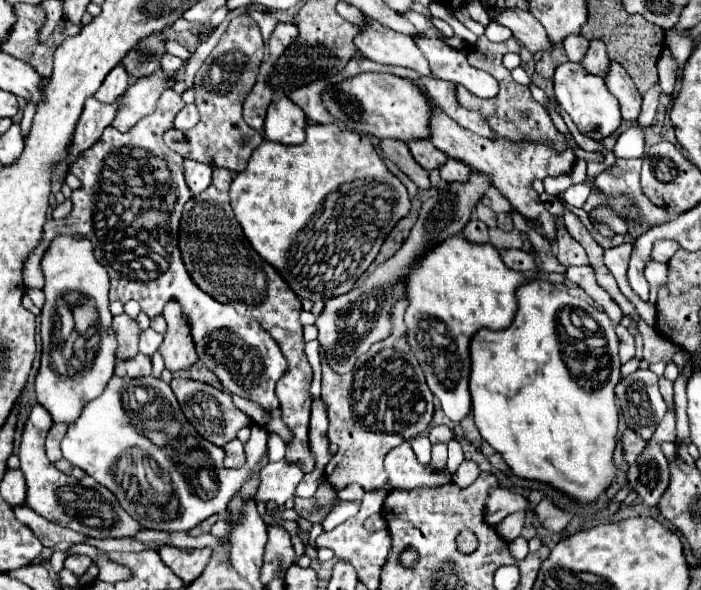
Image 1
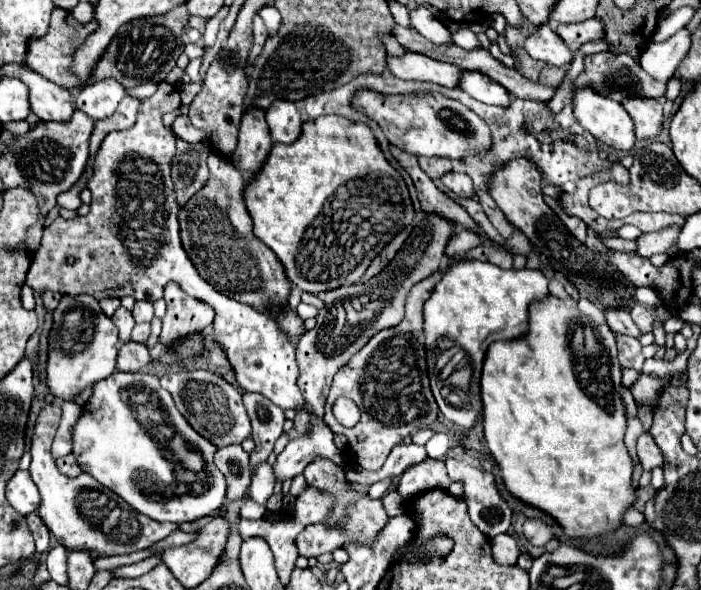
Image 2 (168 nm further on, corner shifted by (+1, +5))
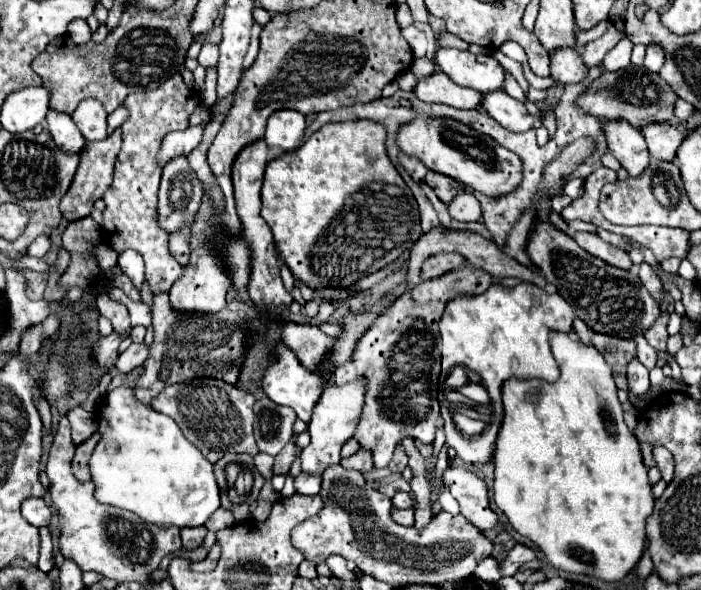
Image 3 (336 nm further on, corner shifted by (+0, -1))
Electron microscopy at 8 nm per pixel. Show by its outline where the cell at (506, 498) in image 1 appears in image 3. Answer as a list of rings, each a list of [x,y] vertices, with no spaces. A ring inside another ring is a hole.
[[[447,466],[443,470],[443,484],[459,502],[461,514],[481,532],[497,526],[497,514],[489,508],[485,482],[461,466]]]

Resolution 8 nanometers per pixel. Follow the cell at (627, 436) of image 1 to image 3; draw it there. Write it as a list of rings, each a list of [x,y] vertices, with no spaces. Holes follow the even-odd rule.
[[[653,448],[653,456],[655,456],[655,462],[663,474],[663,480],[669,484],[673,480],[673,458],[671,458],[671,454],[665,448]]]

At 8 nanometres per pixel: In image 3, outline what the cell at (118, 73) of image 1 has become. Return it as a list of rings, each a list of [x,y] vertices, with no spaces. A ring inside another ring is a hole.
[[[95,98],[83,100],[71,118],[87,142],[103,140],[107,136],[107,112]]]

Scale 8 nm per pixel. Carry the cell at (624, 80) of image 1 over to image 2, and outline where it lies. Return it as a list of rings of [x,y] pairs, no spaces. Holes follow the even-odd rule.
[[[632,96],[624,98],[622,106],[634,120],[634,132],[636,138],[652,138],[660,132],[662,128],[662,106],[658,100],[652,98],[642,98],[642,96]]]

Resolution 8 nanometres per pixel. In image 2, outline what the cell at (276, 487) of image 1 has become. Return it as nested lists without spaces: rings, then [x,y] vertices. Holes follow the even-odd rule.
[[[312,416],[312,430],[308,436],[304,438],[296,438],[292,442],[288,442],[288,446],[278,454],[272,470],[276,476],[276,482],[284,482],[294,478],[296,474],[302,474],[304,466],[314,460],[316,456],[324,456],[330,458],[332,462],[344,466],[348,460],[346,456],[334,446],[332,442],[332,432],[330,428],[318,420],[316,416]]]

